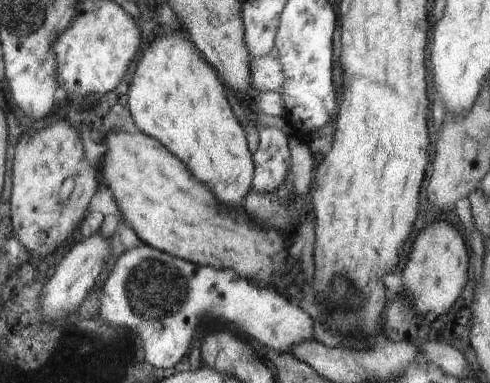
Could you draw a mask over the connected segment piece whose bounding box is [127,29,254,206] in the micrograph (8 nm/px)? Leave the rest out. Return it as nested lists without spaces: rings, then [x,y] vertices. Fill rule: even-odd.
[[[184,29],[171,30],[169,34],[156,36],[156,40],[152,40],[148,50],[142,54],[142,60],[136,67],[136,74],[133,74],[133,78],[128,83],[130,90],[128,90],[127,105],[136,126],[144,134],[162,142],[170,152],[174,152],[174,156],[188,166],[188,170],[198,182],[212,188],[218,202],[226,206],[238,206],[250,192],[254,176],[252,154],[248,150],[244,130],[238,124],[238,118],[234,116],[224,96],[223,84],[217,72],[212,65],[206,64],[206,60],[200,58],[202,54],[196,52],[192,44],[191,39],[190,42],[184,40]]]

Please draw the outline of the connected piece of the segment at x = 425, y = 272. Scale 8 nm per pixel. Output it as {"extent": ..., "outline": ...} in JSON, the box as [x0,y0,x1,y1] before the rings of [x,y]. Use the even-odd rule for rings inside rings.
{"extent":[402,222,468,314],"outline":[[[434,222],[428,228],[424,228],[412,248],[410,260],[402,272],[404,286],[410,292],[412,306],[418,314],[442,314],[448,312],[458,296],[462,294],[462,288],[468,280],[468,252],[462,236],[456,232],[456,228],[448,226],[446,222]]]}

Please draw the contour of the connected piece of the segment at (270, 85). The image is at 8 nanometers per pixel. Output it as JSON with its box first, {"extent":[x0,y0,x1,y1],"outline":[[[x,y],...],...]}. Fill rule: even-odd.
{"extent":[250,55,284,92],"outline":[[[270,55],[253,57],[251,59],[250,74],[255,92],[280,92],[284,79],[278,62],[278,58]]]}

